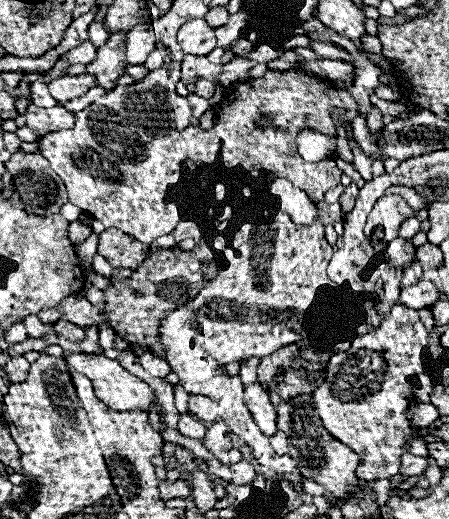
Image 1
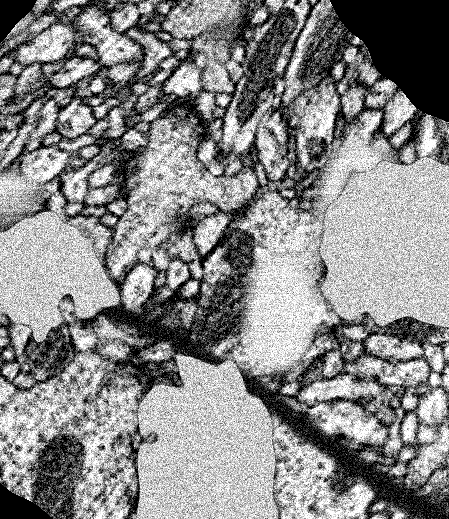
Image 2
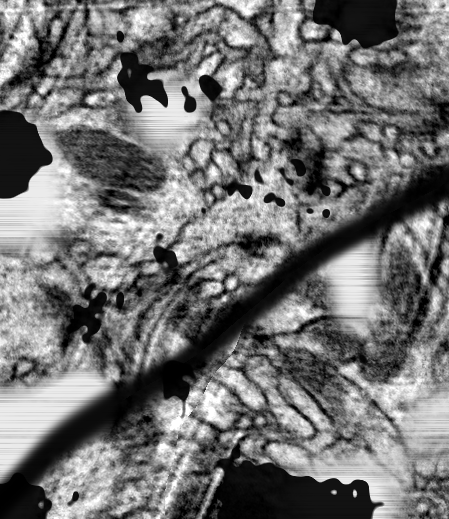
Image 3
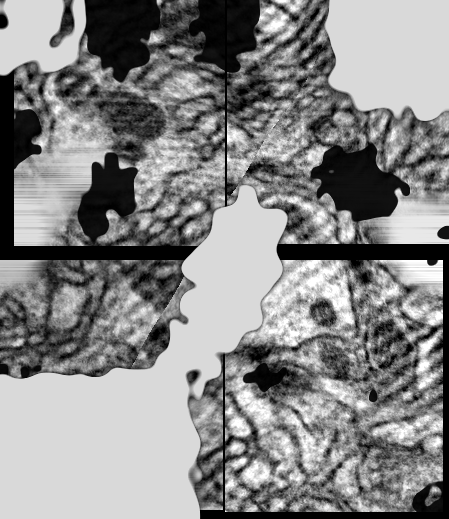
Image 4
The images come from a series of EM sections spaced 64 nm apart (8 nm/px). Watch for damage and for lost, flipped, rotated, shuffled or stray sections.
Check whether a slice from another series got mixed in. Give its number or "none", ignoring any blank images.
none

